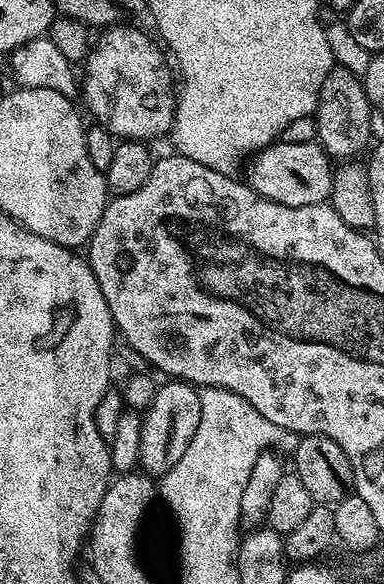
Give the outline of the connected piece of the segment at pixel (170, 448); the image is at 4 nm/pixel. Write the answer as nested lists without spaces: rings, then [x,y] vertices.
[[[169,380],[158,385],[151,404],[142,417],[142,439],[139,440],[139,466],[150,476],[164,476],[187,452],[201,419],[201,395],[198,387],[184,380]]]

